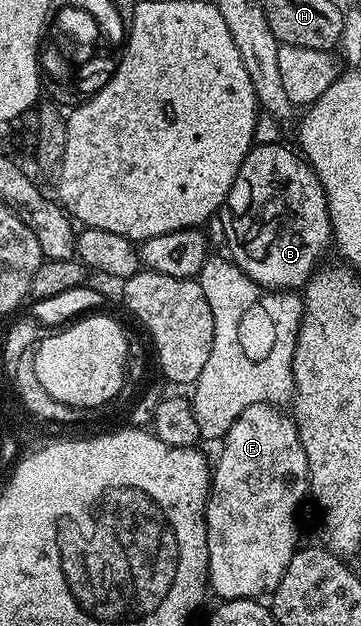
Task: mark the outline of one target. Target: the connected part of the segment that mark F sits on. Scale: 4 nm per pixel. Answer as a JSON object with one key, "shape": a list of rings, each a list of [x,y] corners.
{"shape":[[[264,402],[263,404],[251,404],[251,408],[245,408],[239,418],[235,420],[235,424],[231,424],[231,428],[226,432],[223,439],[225,447],[221,450],[221,455],[218,456],[217,462],[215,458],[215,465],[211,470],[211,493],[209,495],[209,502],[205,506],[205,523],[207,524],[207,556],[209,557],[209,576],[207,579],[207,586],[210,591],[213,590],[218,594],[218,599],[228,600],[230,598],[256,598],[260,599],[262,596],[268,595],[279,584],[279,580],[283,580],[283,572],[287,572],[287,564],[291,564],[291,556],[299,548],[299,541],[297,542],[297,509],[301,506],[301,501],[307,498],[309,494],[309,469],[307,468],[307,452],[303,452],[303,444],[299,440],[299,432],[297,425],[294,424],[292,417],[288,413],[285,414],[284,409],[278,408],[276,405]]]}

